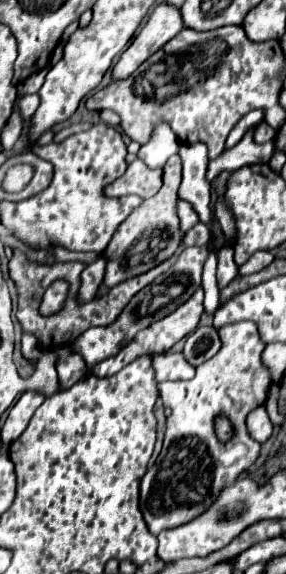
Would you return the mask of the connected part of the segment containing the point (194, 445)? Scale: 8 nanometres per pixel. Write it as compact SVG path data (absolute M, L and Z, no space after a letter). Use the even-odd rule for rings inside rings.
M250 321L224 325L218 329L222 347L220 351L200 367L196 367L196 377L190 381L164 381L158 385L164 407L172 409L172 415L166 419L164 447L154 463L140 481L140 511L152 535L158 535L164 529L184 525L204 513L210 507L210 501L220 493L220 489L248 469L260 455L260 443L254 441L246 429L246 417L256 407L264 405L270 391L270 369L262 363L264 343L258 335L258 329ZM226 415L234 429L234 441L240 441L248 447L246 457L238 459L228 469L218 463L224 443L214 435L214 417Z

